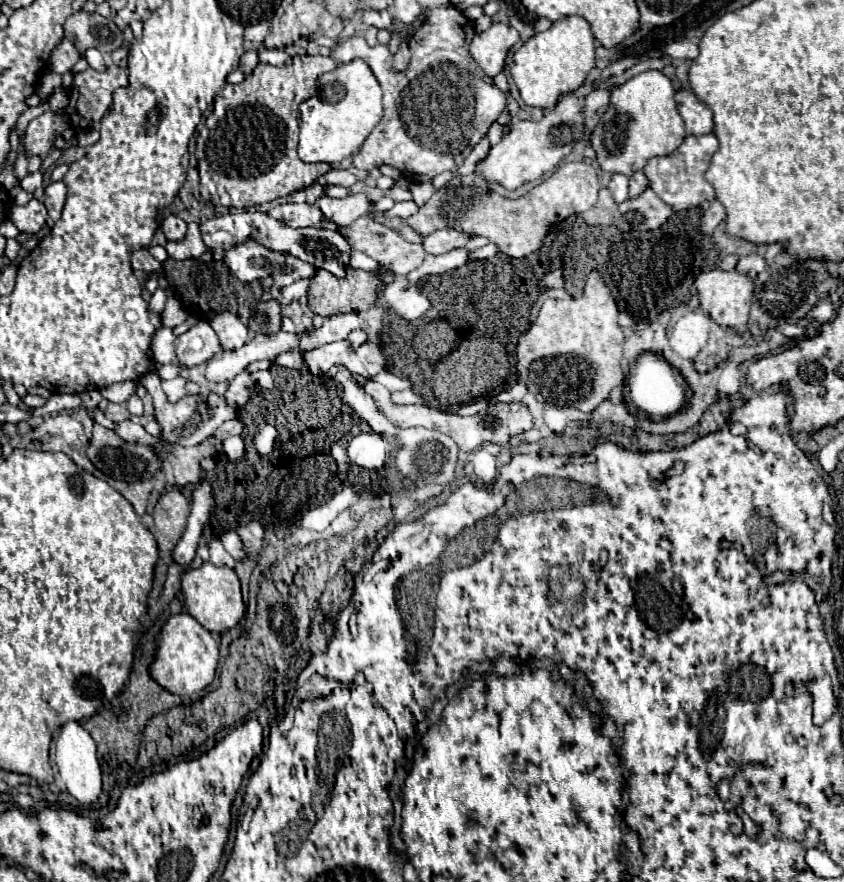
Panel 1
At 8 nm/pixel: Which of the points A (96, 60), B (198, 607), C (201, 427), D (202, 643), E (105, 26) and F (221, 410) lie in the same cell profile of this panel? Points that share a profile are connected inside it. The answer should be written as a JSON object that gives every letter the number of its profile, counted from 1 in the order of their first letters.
{"A":1,"B":2,"C":3,"D":4,"E":5,"F":3}

